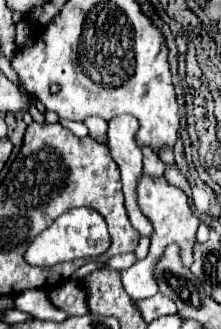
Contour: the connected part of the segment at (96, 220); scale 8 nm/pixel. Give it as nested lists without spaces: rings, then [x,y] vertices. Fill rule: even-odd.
[[[72,208],[62,214],[50,228],[34,238],[30,248],[26,250],[26,262],[32,266],[54,266],[58,262],[76,260],[76,258],[92,258],[100,256],[110,246],[110,234],[106,220],[94,208]]]

